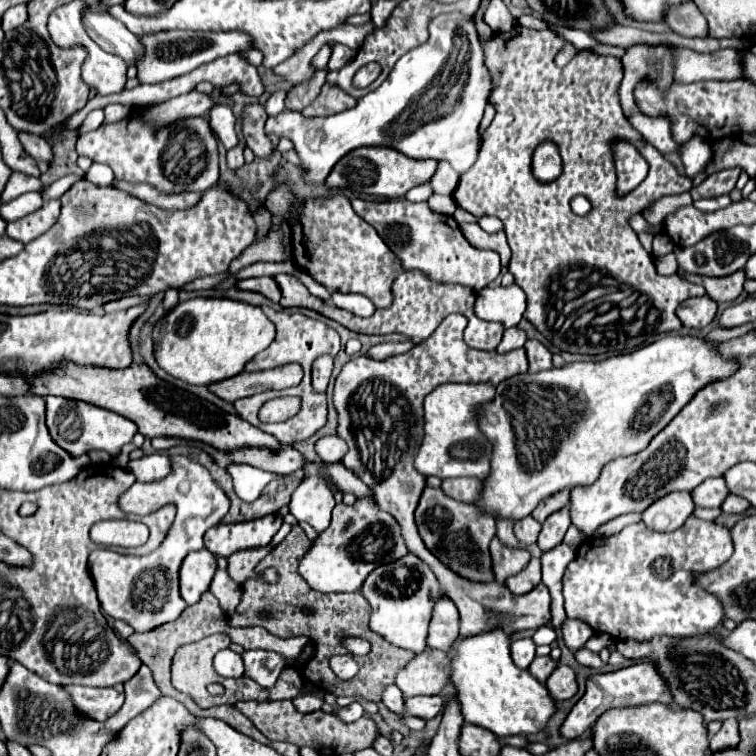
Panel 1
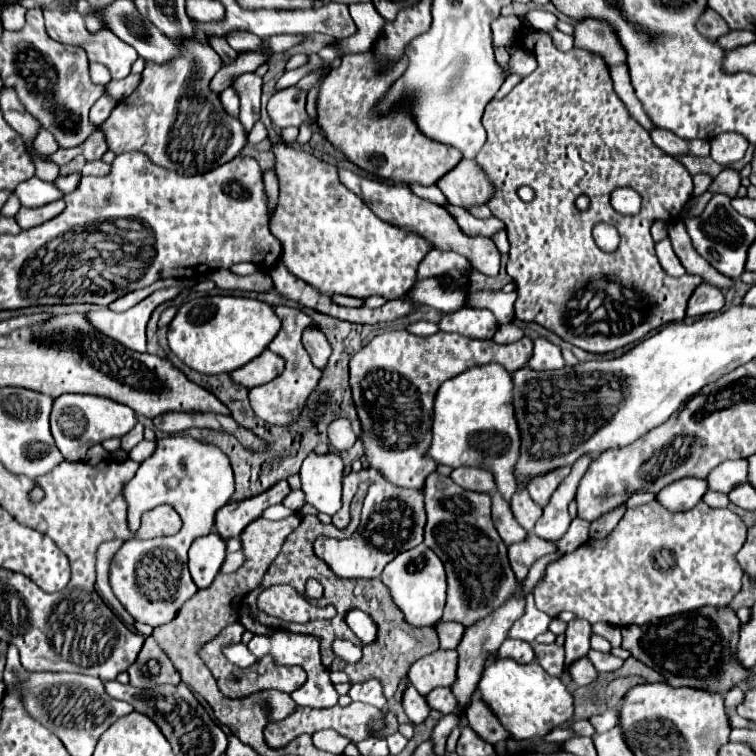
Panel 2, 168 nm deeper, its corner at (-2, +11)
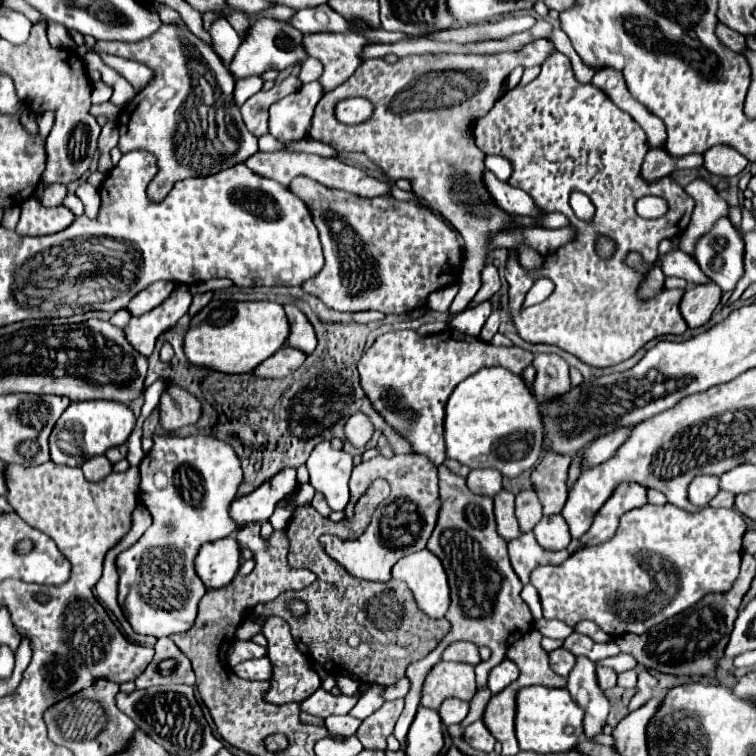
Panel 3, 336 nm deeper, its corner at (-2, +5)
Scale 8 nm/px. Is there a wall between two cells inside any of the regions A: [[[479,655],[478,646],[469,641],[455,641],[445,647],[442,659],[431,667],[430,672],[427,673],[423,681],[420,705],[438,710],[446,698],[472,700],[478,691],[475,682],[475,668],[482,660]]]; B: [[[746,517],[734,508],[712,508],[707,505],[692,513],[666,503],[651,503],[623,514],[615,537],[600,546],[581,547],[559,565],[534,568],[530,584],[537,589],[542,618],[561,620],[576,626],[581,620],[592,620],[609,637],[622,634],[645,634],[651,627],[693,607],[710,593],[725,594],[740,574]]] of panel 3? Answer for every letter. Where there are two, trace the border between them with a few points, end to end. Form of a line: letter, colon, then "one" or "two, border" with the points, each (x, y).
A: two, border (441, 659), (458, 662), (475, 665)
B: one

